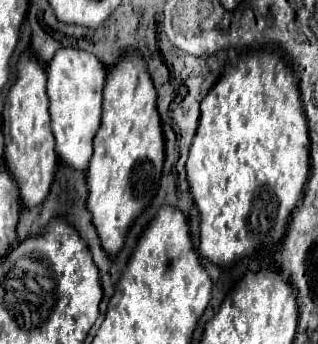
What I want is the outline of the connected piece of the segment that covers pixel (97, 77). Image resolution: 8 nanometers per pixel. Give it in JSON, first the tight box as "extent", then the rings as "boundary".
{"extent":[47,48,105,170],"boundary":[[[59,48],[53,60],[47,64],[47,96],[51,126],[55,134],[55,150],[59,160],[75,170],[87,170],[89,158],[93,154],[93,138],[101,122],[101,96],[105,82],[105,66],[85,50]]]}

